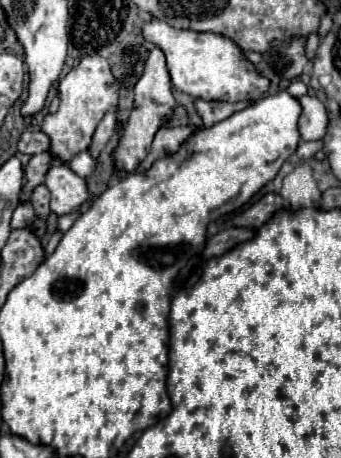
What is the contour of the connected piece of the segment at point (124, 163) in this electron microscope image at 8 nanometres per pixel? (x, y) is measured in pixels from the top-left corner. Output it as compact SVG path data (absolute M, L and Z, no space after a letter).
M155 47L149 53L149 59L145 61L145 71L135 85L135 109L133 109L133 113L129 117L129 123L127 123L127 127L125 127L121 139L119 139L117 149L113 153L115 167L121 167L125 171L137 169L137 165L149 153L149 147L153 143L153 135L171 121L175 107L177 107L177 103L175 103L173 93L171 93L171 79L169 79L167 67L165 67L165 55L161 53L161 49Z

